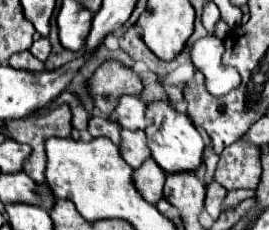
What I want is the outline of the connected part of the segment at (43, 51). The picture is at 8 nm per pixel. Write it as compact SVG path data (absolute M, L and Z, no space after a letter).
M37 39L33 45L31 45L31 49L29 49L39 61L47 61L47 57L49 57L49 53L51 53L51 43L49 43L49 39Z

